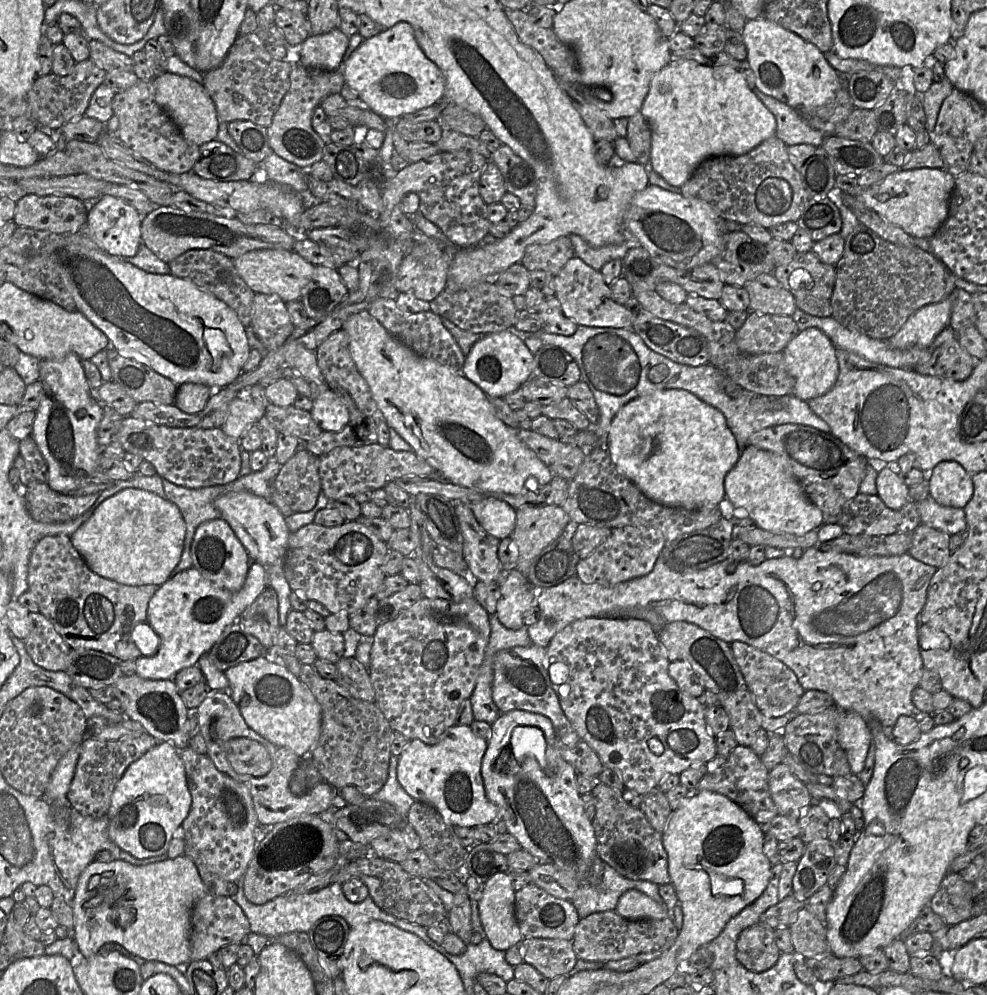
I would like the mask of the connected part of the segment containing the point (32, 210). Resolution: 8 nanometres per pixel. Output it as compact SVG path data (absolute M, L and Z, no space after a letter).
M26 194L16 201L13 222L17 226L46 230L57 234L75 234L87 224L88 204L72 196Z

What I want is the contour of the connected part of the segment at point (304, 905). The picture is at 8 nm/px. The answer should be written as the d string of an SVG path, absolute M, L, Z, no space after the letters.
M242 880L238 883L238 891L234 896L231 896L235 902L244 911L251 932L266 936L267 938L276 939L279 936L290 932L307 932L320 918L328 915L335 915L344 918L347 923L352 926L361 923L362 920L380 920L392 924L404 931L411 932L419 936L427 945L435 949L441 954L447 954L447 951L438 943L431 940L426 934L426 927L418 924L413 924L398 918L380 909L373 899L368 897L360 903L350 902L342 891L342 885L335 882L315 893L309 894L293 894L285 893L281 896L266 902L263 905L255 905L247 900L244 895Z

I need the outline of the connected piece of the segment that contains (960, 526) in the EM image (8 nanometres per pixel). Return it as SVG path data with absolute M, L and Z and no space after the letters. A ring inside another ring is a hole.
M930 496L917 502L917 506L921 523L949 535L966 531L966 518L963 508L942 506Z

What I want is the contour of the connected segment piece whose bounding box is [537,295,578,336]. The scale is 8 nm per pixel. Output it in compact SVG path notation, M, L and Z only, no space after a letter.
M554 295L545 298L537 313L541 321L541 330L546 333L571 336L577 330L578 325L564 315L561 304Z

